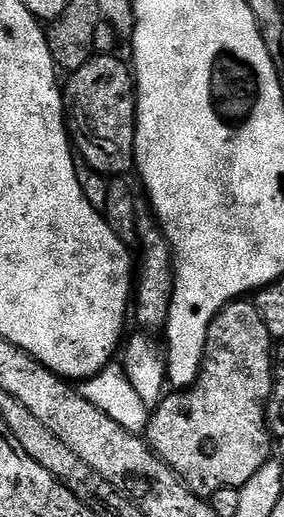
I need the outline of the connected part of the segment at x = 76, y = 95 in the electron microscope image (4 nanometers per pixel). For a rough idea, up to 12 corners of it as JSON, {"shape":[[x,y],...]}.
{"shape":[[94,55],[63,89],[72,148],[97,173],[135,165],[134,74]]}

